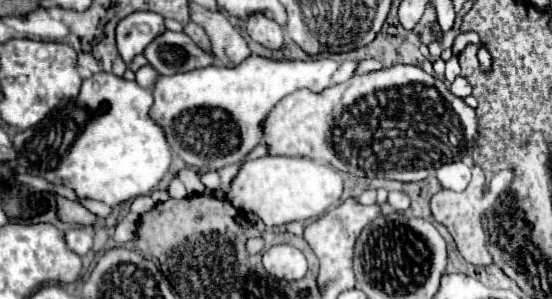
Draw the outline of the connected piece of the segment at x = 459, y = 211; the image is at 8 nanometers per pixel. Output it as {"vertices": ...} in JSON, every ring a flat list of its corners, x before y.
{"vertices":[[475,165,475,167,473,167,473,179,471,179,471,183,467,185,465,191,455,193,455,191,443,189,443,191,439,191,437,195,433,195,433,199,431,199,433,217,449,229,449,233,453,235,453,239,459,243,459,245,457,245,459,253,461,253,469,263,473,263,473,265,489,265,489,263,493,263,491,255,489,255,487,249,485,249,483,227,481,227,481,215,485,213,485,209,489,209,489,207,493,205,493,201,495,201,495,199,499,197,499,193,511,183,511,179,513,179,513,173,511,173,511,171,499,173,499,175,489,183,487,193,485,193,485,175,483,175,481,167]]}

